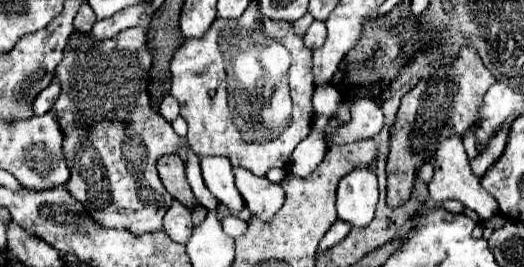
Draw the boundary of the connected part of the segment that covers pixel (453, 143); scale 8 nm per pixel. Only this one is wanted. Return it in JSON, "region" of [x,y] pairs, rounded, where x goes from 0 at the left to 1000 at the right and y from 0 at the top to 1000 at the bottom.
{"region":[[[857,513],[845,521],[838,536],[838,551],[830,558],[830,648],[826,670],[819,678],[819,738],[830,753],[830,768],[842,768],[853,745],[868,745],[880,753],[891,783],[903,783],[914,820],[933,820],[941,805],[952,805],[952,775],[945,760],[945,745],[937,745],[937,730],[929,730],[929,715],[914,693],[914,670],[903,655],[899,625],[895,625],[895,588],[887,573],[884,528],[876,513]]]}

